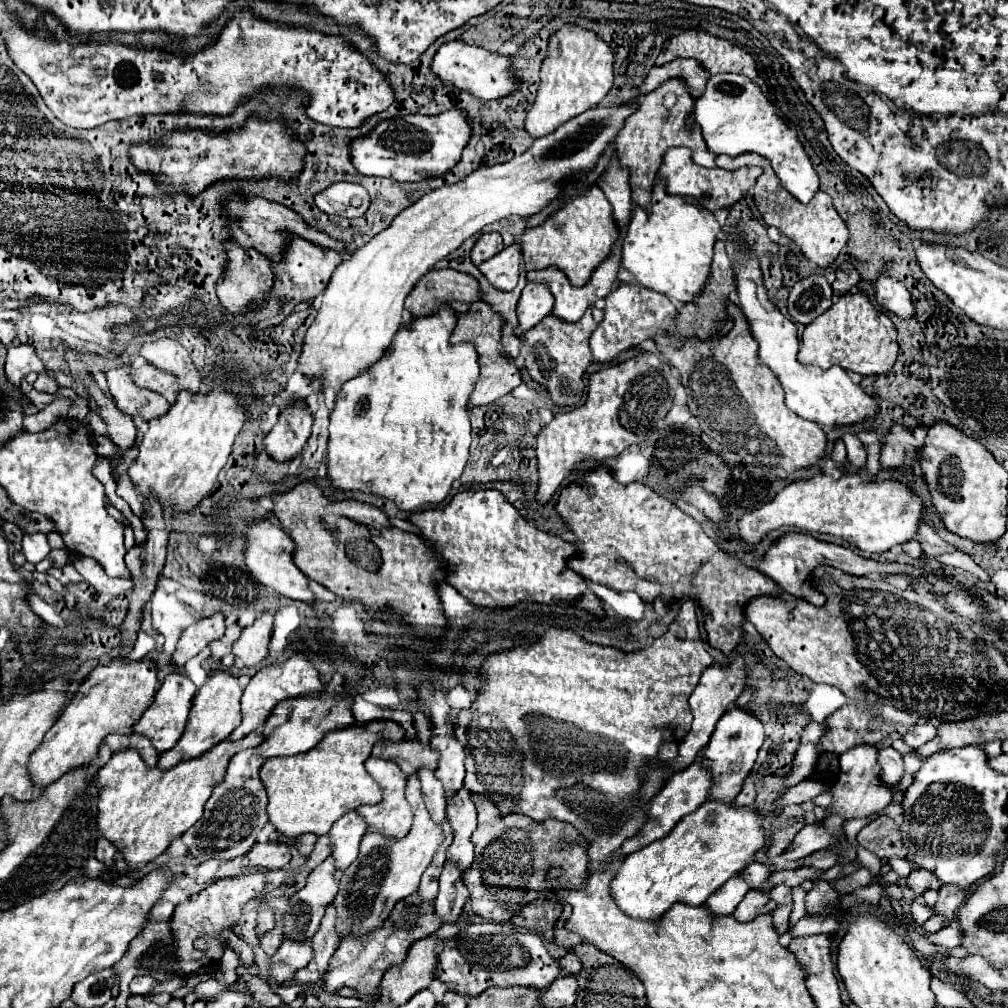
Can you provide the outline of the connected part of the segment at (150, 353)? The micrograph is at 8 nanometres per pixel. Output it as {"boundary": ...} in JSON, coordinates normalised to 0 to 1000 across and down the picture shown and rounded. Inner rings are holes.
{"boundary":[[[157,335],[155,339],[143,341],[139,351],[143,353],[145,359],[153,361],[157,367],[175,373],[175,385],[173,385],[175,389],[185,387],[185,389],[196,391],[200,375],[190,365],[188,351],[179,339],[171,335]]]}

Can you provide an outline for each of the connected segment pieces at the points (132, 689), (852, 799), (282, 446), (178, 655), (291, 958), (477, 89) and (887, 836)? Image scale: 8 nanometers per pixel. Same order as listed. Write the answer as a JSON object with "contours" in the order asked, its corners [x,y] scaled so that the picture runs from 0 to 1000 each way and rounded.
{"contours":[[[[115,653],[93,663],[89,673],[77,681],[77,687],[63,702],[62,710],[46,726],[42,738],[32,746],[28,754],[32,778],[46,782],[71,762],[89,760],[107,728],[131,728],[131,720],[151,698],[155,685],[157,665],[149,655],[127,657],[125,653]]],[[[851,740],[832,751],[833,766],[825,780],[825,798],[821,800],[821,808],[829,808],[835,813],[859,812],[875,806],[885,796],[885,782],[871,774],[871,742],[869,740]]],[[[298,399],[288,403],[276,413],[272,427],[262,435],[264,450],[274,458],[286,458],[298,452],[304,437],[308,435],[310,413],[306,403]]],[[[216,607],[208,613],[200,613],[187,621],[175,641],[175,647],[171,651],[175,661],[183,661],[188,653],[192,653],[200,643],[204,643],[208,637],[222,631],[222,611]]],[[[282,933],[276,944],[268,950],[268,970],[278,978],[284,972],[290,972],[294,962],[302,960],[308,954],[310,937],[308,935],[288,935]]],[[[456,40],[437,46],[437,50],[431,56],[429,69],[438,79],[450,83],[452,87],[460,87],[464,91],[470,91],[470,95],[474,95],[478,101],[506,95],[508,91],[512,91],[516,87],[516,73],[510,71],[510,65],[504,56],[494,54],[494,52],[486,52],[482,48],[464,46]]],[[[877,808],[867,812],[861,819],[857,819],[849,833],[855,841],[867,845],[873,851],[883,851],[883,849],[899,851],[899,841],[893,833],[891,817]]]]}

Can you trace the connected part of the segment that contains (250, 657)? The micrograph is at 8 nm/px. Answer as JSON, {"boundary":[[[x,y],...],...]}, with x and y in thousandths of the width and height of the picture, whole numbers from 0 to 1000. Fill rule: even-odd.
{"boundary":[[[260,607],[250,621],[240,625],[240,631],[234,635],[230,643],[236,663],[254,663],[266,651],[270,619],[272,619],[272,609]]]}

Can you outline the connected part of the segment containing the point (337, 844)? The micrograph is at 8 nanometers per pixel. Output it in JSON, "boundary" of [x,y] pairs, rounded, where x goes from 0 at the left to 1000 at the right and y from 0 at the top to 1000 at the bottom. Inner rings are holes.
{"boundary":[[[345,806],[331,815],[325,827],[333,863],[343,863],[355,849],[357,833],[363,827],[363,815],[359,815],[359,810],[355,810],[353,806]]]}

